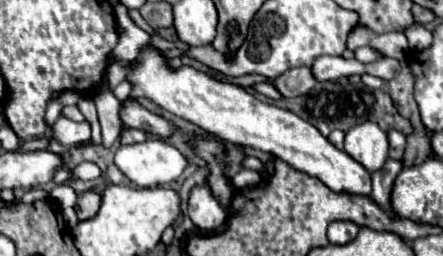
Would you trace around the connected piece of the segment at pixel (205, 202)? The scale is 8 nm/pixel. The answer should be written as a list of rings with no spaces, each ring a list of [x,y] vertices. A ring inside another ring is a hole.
[[[207,186],[193,188],[189,196],[187,214],[201,232],[213,232],[225,220],[225,212],[221,210],[221,204],[211,196],[211,190]]]

